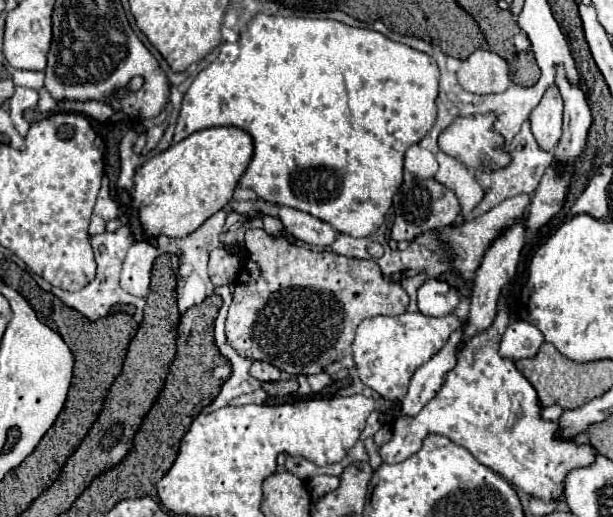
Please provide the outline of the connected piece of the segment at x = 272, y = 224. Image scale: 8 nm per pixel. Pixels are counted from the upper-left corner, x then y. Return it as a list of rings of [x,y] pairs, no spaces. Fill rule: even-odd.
[[[266,216],[262,222],[264,222],[264,230],[266,230],[270,236],[274,236],[274,238],[282,236],[282,222],[280,222],[278,218]]]

